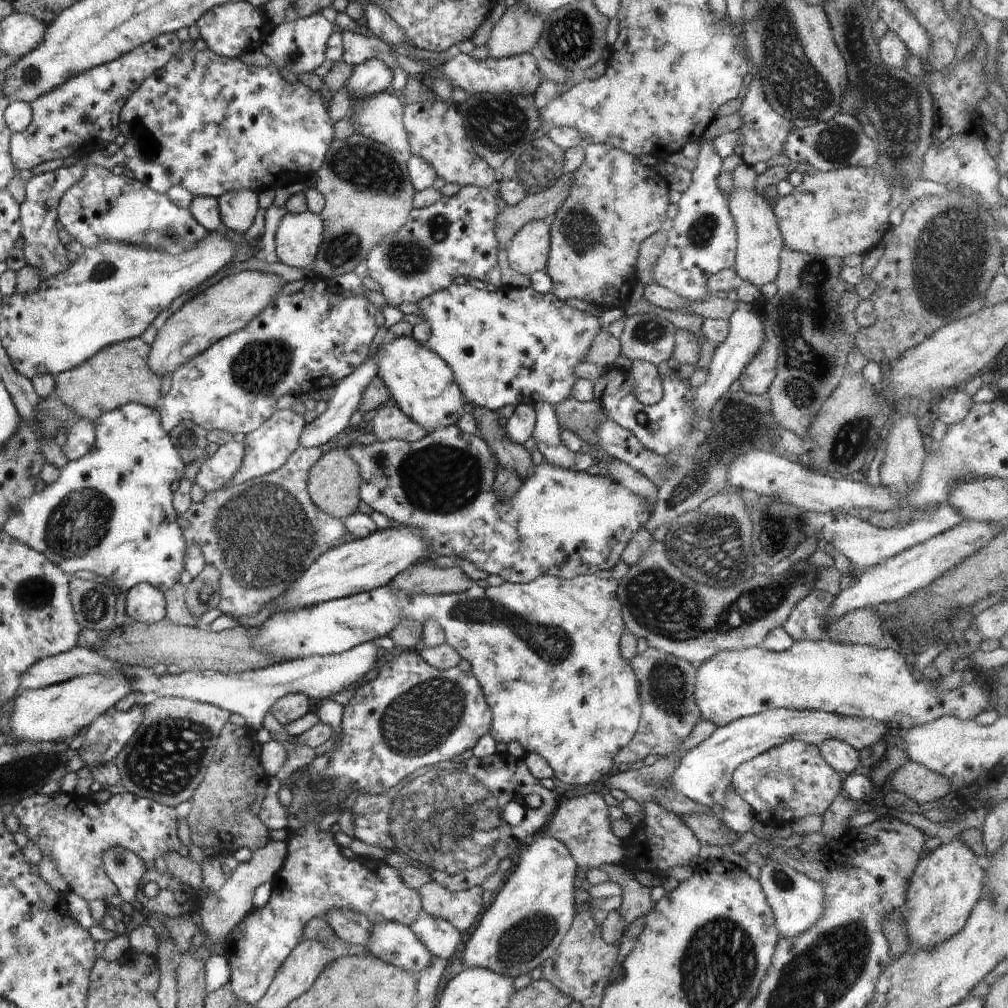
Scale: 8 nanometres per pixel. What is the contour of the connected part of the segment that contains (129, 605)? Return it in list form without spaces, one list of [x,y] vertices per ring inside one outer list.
[[[142,582],[127,590],[126,614],[131,622],[155,623],[166,616],[166,598],[152,584]]]

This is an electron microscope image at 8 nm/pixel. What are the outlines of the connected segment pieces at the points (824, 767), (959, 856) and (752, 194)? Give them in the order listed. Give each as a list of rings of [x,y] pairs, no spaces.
[[[788,740],[743,762],[734,771],[730,787],[750,804],[760,822],[776,824],[808,815],[823,816],[834,798],[844,793],[838,771],[822,758],[819,747],[799,740]]]
[[[958,837],[943,843],[919,860],[912,878],[909,879],[903,907],[909,942],[916,942],[920,947],[931,950],[958,934],[980,900],[984,874],[981,859],[966,844],[962,844]]]
[[[739,164],[732,173],[734,192],[730,194],[730,212],[736,223],[737,249],[734,269],[741,281],[760,287],[775,282],[779,273],[779,256],[784,247],[782,233],[768,200],[756,194],[756,177],[753,166]]]

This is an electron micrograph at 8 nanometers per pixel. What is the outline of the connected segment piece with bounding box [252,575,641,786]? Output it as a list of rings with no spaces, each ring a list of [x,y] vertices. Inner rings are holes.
[[[544,575],[539,576],[536,580],[526,584],[504,582],[499,586],[483,588],[476,582],[467,588],[464,592],[456,594],[437,594],[430,596],[429,594],[404,594],[402,591],[394,592],[388,585],[374,588],[370,592],[361,592],[347,596],[346,598],[338,598],[316,606],[308,606],[308,608],[296,608],[296,610],[280,609],[274,611],[271,616],[262,624],[262,626],[253,627],[254,634],[254,648],[258,648],[260,652],[266,652],[274,658],[292,660],[303,659],[312,655],[338,655],[358,646],[362,643],[386,636],[394,630],[394,626],[404,618],[414,620],[424,625],[428,620],[438,622],[438,626],[444,630],[446,636],[445,641],[460,654],[461,658],[471,662],[471,673],[478,679],[480,688],[485,696],[486,704],[490,706],[492,712],[492,728],[490,729],[490,736],[496,742],[510,742],[516,740],[520,742],[522,748],[526,753],[534,753],[542,756],[548,764],[552,767],[554,776],[568,784],[574,786],[578,784],[592,784],[595,780],[603,780],[607,778],[615,770],[616,763],[614,757],[622,750],[636,734],[641,717],[641,704],[639,697],[639,686],[637,678],[635,677],[633,668],[629,661],[622,658],[620,654],[620,637],[624,634],[625,627],[624,618],[622,618],[620,600],[616,596],[618,588],[618,581],[613,578],[600,579],[596,575],[578,575],[574,579],[561,579],[557,576]]]

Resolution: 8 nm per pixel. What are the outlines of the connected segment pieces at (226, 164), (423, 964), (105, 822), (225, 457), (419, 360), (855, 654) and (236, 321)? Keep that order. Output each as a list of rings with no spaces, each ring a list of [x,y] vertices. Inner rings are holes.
[[[196,47],[190,50],[178,50],[168,62],[153,72],[150,77],[146,78],[142,84],[131,94],[126,100],[126,104],[122,106],[120,111],[120,132],[122,134],[132,134],[128,136],[128,142],[120,148],[112,158],[96,158],[94,152],[88,155],[88,166],[104,166],[111,170],[114,166],[124,166],[128,170],[132,170],[135,179],[152,188],[157,193],[166,193],[172,186],[184,186],[193,197],[209,196],[220,198],[223,194],[235,190],[251,190],[260,193],[267,188],[277,188],[280,186],[276,179],[278,173],[288,172],[291,176],[294,174],[312,175],[320,170],[324,164],[324,156],[328,152],[328,148],[334,142],[334,121],[329,116],[329,105],[322,103],[320,91],[313,91],[308,86],[304,86],[302,82],[288,82],[279,73],[274,65],[268,67],[249,66],[244,64],[238,58],[224,58],[214,54],[208,47],[205,50],[198,50]]]
[[[380,922],[372,925],[366,948],[376,958],[414,975],[428,968],[433,956],[416,938],[411,927],[398,922]]]
[[[75,791],[36,794],[18,802],[13,806],[13,812],[20,821],[19,831],[26,834],[28,840],[36,844],[38,838],[49,838],[48,856],[53,860],[55,858],[69,890],[88,902],[116,896],[116,885],[108,878],[108,874],[102,872],[100,858],[108,848],[127,848],[144,860],[146,868],[154,868],[156,858],[165,859],[166,854],[178,852],[181,845],[177,834],[176,808],[152,798],[134,795],[131,791],[112,795],[102,804]]]
[[[227,442],[219,446],[213,456],[204,461],[194,483],[206,493],[226,487],[226,484],[238,474],[244,453],[244,444],[241,442]]]
[[[390,336],[379,347],[376,362],[377,375],[382,378],[397,407],[427,433],[457,424],[463,414],[470,413],[475,408],[464,400],[449,364],[427,348],[426,344],[420,344],[414,338]]]
[[[832,640],[794,641],[784,652],[764,650],[760,647],[718,652],[695,669],[694,698],[702,719],[713,722],[716,727],[728,726],[730,722],[754,716],[773,708],[805,711],[826,711],[846,717],[874,718],[878,722],[890,723],[898,718],[912,718],[922,726],[950,715],[960,720],[974,721],[983,710],[988,709],[988,693],[972,682],[950,692],[940,692],[936,684],[928,681],[911,667],[907,659],[894,649],[878,649],[870,645],[840,644]]]
[[[244,271],[223,277],[218,283],[185,302],[166,320],[151,345],[148,366],[161,377],[176,372],[180,366],[200,356],[221,338],[244,328],[266,306],[272,304],[274,296],[283,285],[282,279],[276,274],[260,271]]]

